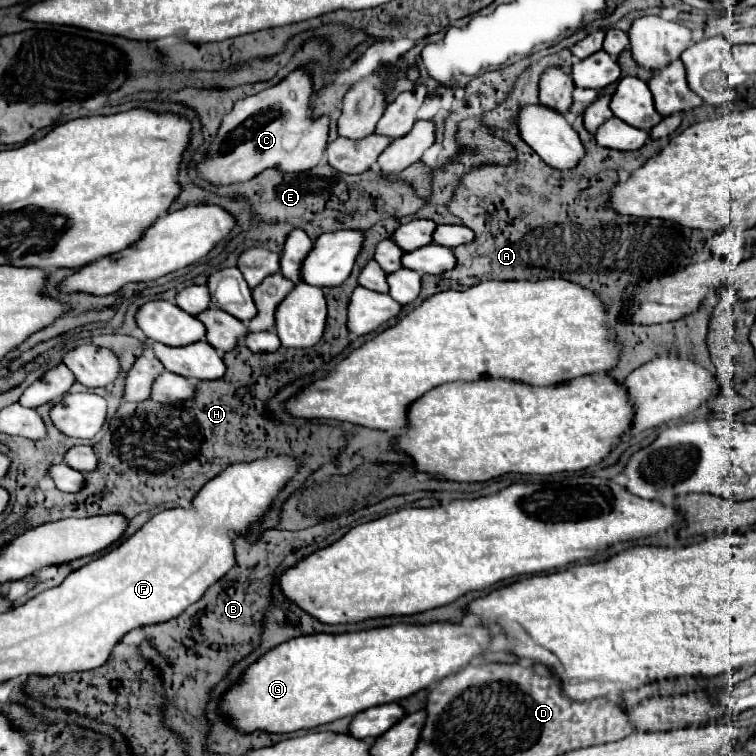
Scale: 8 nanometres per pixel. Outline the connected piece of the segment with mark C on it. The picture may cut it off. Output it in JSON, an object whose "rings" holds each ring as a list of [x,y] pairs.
{"rings":[[[299,66],[279,84],[243,98],[223,118],[219,134],[209,148],[207,160],[199,164],[199,172],[215,184],[245,182],[265,168],[277,166],[285,172],[307,172],[323,158],[329,140],[329,116],[311,116],[313,78],[309,66]]]}

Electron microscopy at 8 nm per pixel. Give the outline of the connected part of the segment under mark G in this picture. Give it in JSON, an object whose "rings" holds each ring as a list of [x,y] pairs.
{"rings":[[[453,622],[391,624],[343,634],[319,632],[309,636],[297,636],[269,650],[253,666],[249,666],[243,680],[223,696],[221,712],[229,716],[231,722],[243,732],[267,730],[287,734],[301,728],[315,728],[345,716],[355,716],[373,706],[401,702],[403,698],[431,686],[433,682],[457,674],[475,656],[483,654],[491,642],[493,632],[487,626],[463,626]]]}

